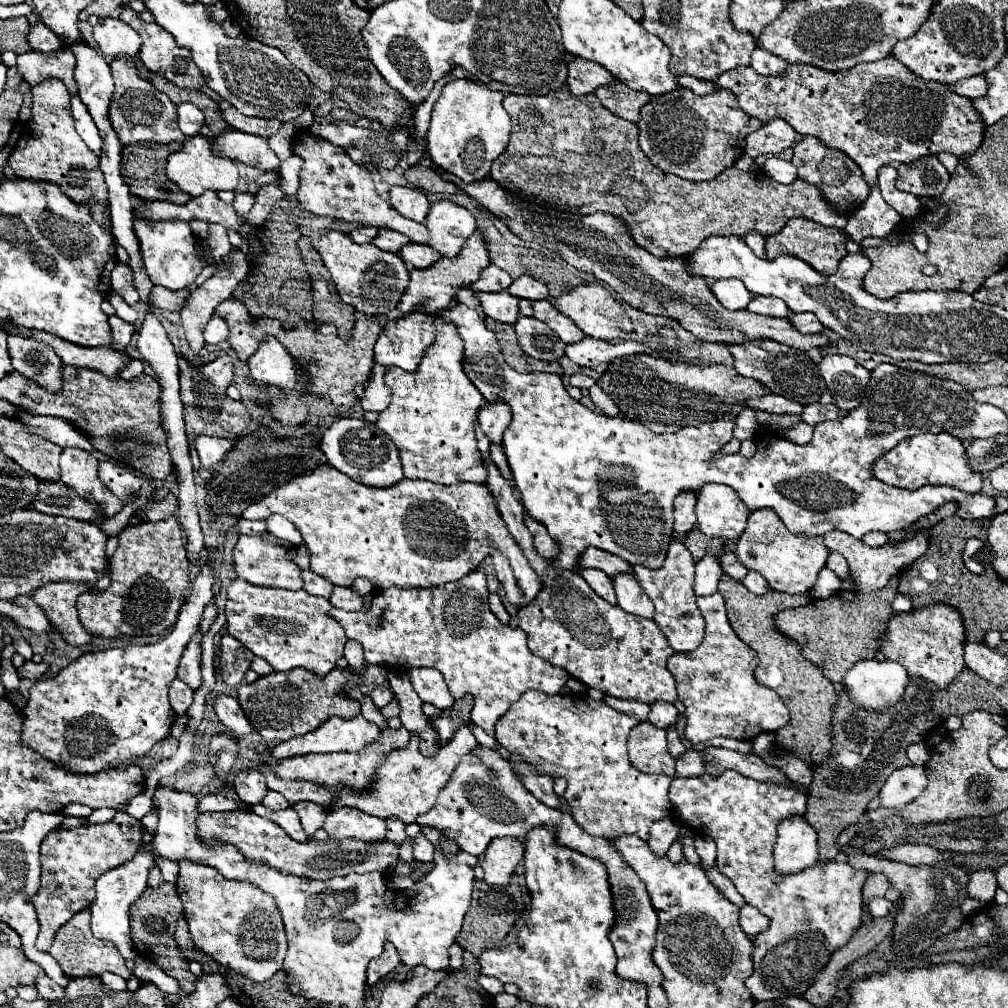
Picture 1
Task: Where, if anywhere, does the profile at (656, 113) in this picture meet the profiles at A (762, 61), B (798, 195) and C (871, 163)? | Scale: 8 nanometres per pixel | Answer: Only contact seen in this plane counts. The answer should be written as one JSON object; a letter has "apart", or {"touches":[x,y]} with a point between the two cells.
{"A":"apart","B":{"touches":[667,171]},"C":{"touches":[739,104]}}

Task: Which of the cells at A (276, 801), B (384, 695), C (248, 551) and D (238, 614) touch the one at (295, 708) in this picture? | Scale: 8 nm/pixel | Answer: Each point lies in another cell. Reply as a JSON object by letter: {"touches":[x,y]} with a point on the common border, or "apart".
{"A":"apart","B":{"touches":[377,685]},"C":"apart","D":{"touches":[307,670]}}

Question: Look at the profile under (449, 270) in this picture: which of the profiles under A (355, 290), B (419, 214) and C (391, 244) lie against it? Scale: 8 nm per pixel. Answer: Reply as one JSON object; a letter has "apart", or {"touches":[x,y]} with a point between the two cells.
{"A":{"touches":[404,292]},"B":"apart","C":"apart"}

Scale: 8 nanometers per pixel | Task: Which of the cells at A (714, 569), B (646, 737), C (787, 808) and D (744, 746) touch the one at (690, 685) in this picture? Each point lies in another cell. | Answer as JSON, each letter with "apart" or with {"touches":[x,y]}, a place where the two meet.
{"A":{"touches":[707,595]},"B":"apart","C":{"touches":[762,733]},"D":{"touches":[722,737]}}

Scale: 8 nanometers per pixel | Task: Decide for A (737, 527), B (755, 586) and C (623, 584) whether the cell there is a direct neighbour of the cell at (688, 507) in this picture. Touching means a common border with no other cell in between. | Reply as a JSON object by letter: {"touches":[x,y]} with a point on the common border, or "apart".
{"A":{"touches":[695,511]},"B":"apart","C":"apart"}

